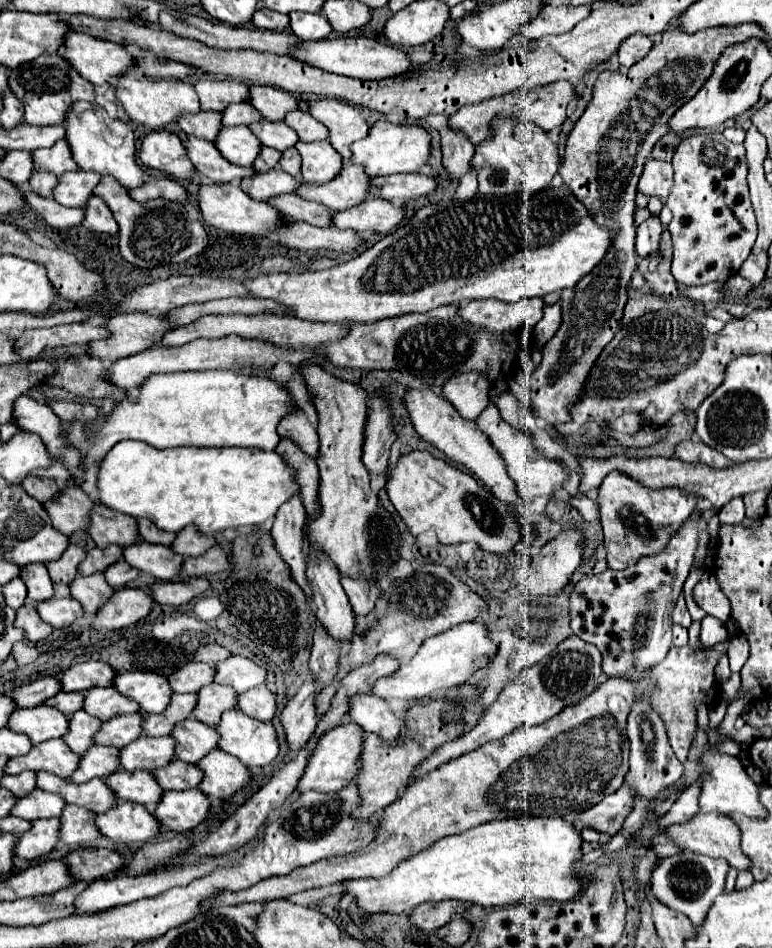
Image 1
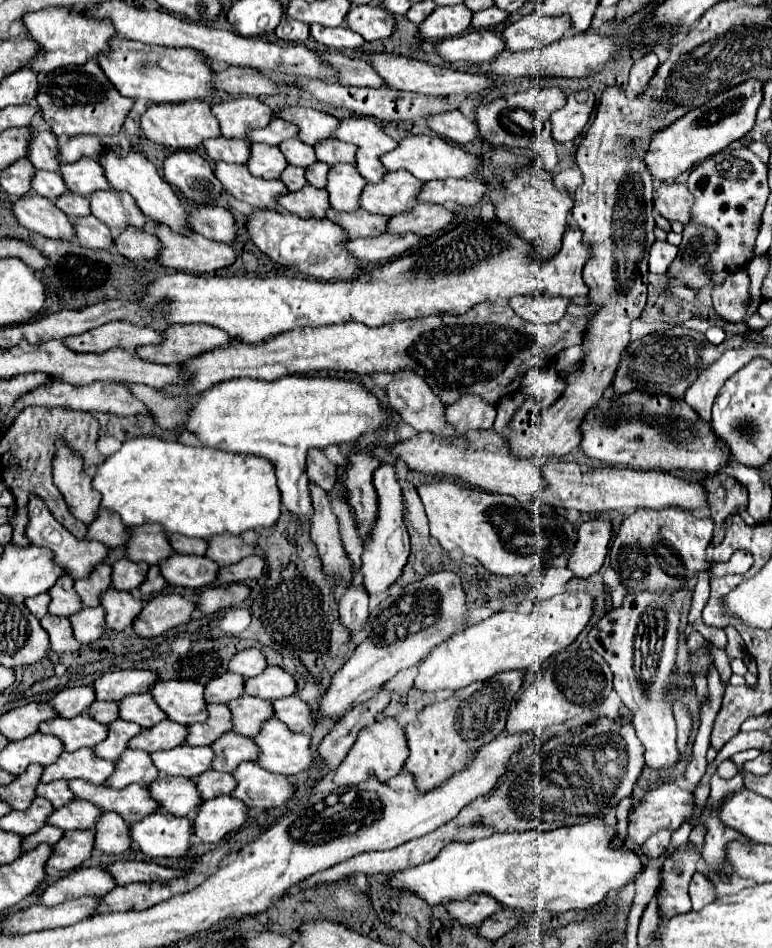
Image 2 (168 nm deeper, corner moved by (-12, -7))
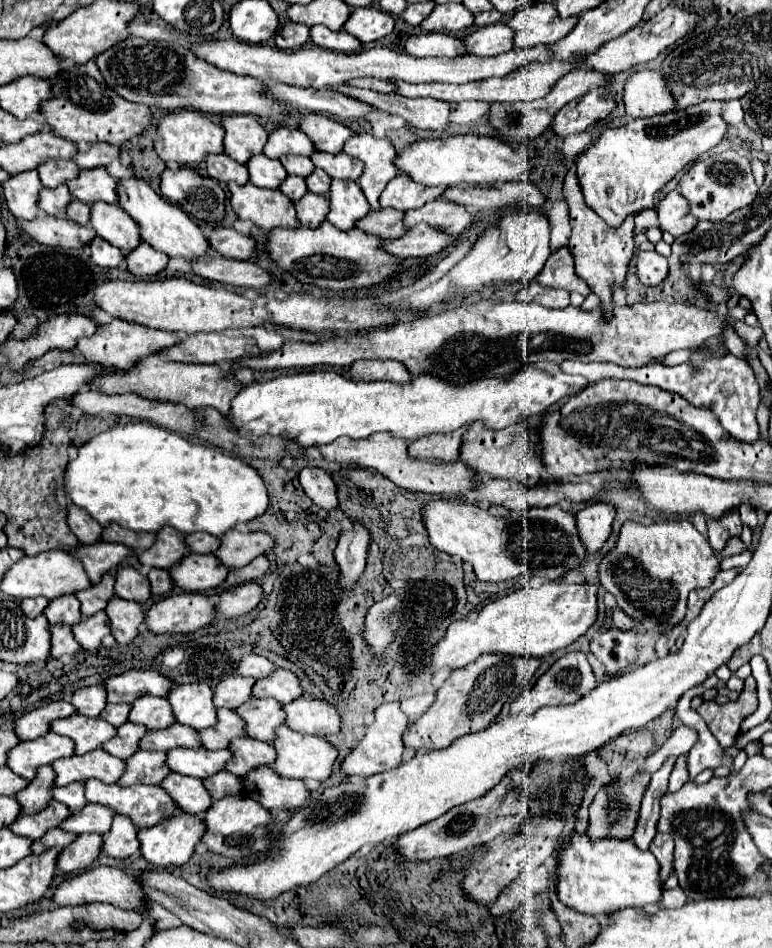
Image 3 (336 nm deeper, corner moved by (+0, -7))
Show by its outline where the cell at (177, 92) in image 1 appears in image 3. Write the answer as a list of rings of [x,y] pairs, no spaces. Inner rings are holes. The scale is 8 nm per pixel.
[[[178,110],[162,116],[156,126],[156,136],[162,138],[162,142],[154,142],[156,154],[164,162],[176,162],[184,166],[196,166],[204,160],[208,152],[222,152],[222,138],[224,138],[224,128],[220,128],[218,122],[214,122],[210,116],[204,116],[200,112],[190,112],[190,110]]]

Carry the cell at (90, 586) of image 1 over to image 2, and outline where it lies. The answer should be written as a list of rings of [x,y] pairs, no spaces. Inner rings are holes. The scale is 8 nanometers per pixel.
[[[108,590],[102,596],[102,608],[106,610],[106,624],[108,628],[120,632],[126,630],[134,624],[136,616],[140,614],[140,608],[144,602],[130,592],[120,592],[120,590]]]

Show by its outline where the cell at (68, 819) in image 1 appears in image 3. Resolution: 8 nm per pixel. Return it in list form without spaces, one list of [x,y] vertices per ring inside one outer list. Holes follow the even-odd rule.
[[[116,814],[110,830],[104,834],[102,852],[112,858],[130,858],[140,848],[136,832],[138,828],[126,816]]]

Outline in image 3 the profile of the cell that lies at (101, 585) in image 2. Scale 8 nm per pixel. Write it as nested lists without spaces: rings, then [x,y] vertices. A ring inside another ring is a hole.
[[[108,572],[102,576],[102,580],[98,584],[92,584],[90,588],[76,592],[76,598],[82,604],[84,616],[92,616],[94,612],[104,610],[112,596],[114,596],[114,576]]]

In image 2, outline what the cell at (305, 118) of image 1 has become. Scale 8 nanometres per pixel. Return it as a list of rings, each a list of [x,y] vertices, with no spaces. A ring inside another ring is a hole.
[[[324,140],[320,144],[316,144],[316,156],[320,162],[326,162],[330,166],[334,164],[356,164],[356,146],[340,142],[340,140]]]

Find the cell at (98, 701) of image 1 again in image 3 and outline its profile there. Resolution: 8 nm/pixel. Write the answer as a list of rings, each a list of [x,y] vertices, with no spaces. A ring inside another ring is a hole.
[[[140,696],[130,704],[130,714],[128,720],[134,724],[142,724],[148,730],[164,728],[174,724],[172,708],[166,702],[166,698],[156,698],[156,696]]]

